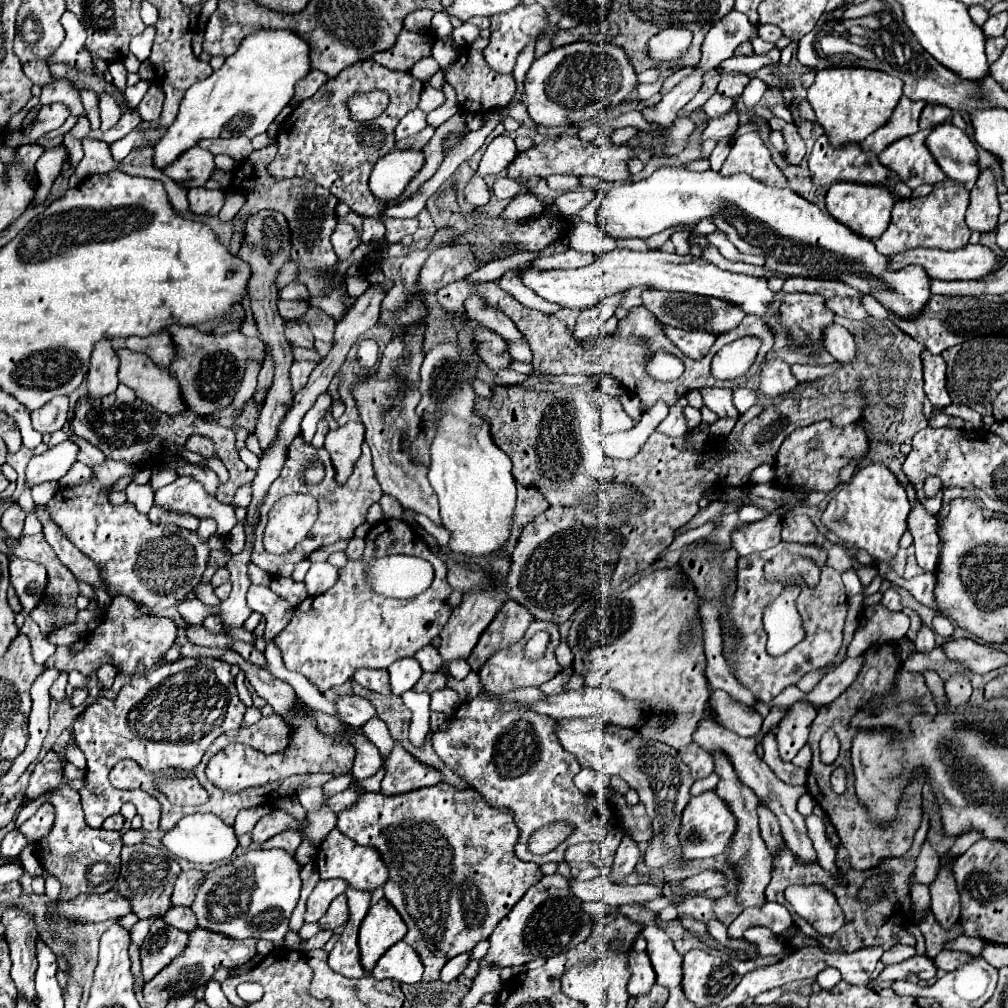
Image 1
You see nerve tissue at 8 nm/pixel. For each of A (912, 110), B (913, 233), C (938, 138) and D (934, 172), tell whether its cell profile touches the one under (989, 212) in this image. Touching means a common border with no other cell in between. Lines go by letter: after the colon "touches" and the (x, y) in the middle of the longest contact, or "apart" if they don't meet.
A: apart
B: touches (965, 213)
C: touches (975, 182)
D: apart

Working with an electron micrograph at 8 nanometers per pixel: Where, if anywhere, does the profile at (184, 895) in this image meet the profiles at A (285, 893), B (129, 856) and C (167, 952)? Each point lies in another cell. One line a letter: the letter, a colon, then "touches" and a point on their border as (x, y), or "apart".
A: touches (195, 889)
B: touches (173, 888)
C: apart

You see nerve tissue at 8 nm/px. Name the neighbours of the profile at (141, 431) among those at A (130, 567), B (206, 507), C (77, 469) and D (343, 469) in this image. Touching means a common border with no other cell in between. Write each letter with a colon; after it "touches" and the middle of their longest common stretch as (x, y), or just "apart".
A: touches (123, 461)
B: touches (221, 502)
C: apart
D: apart

